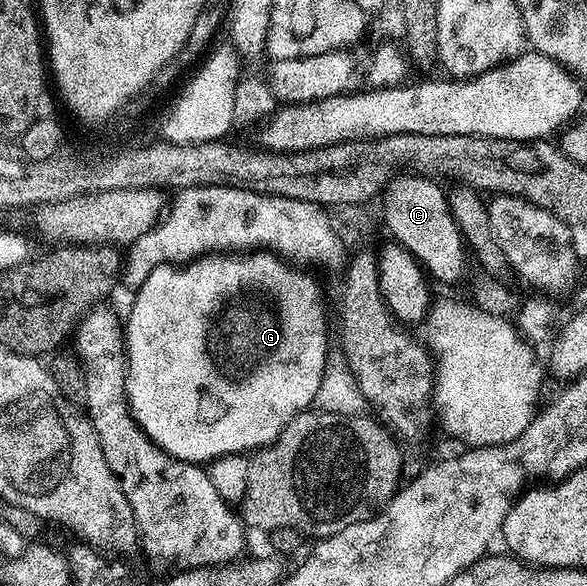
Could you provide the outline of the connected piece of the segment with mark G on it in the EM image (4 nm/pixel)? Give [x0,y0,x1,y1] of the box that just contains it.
[128,252,328,464]

